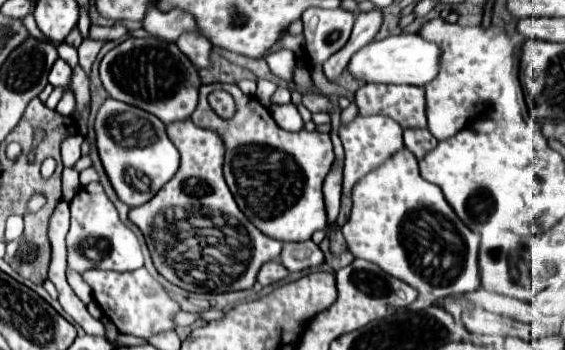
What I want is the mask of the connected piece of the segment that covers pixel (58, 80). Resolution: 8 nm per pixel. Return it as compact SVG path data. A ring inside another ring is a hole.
M58 58L56 64L52 66L52 72L48 76L48 82L52 86L68 86L70 84L70 78L72 78L72 68L62 58Z

